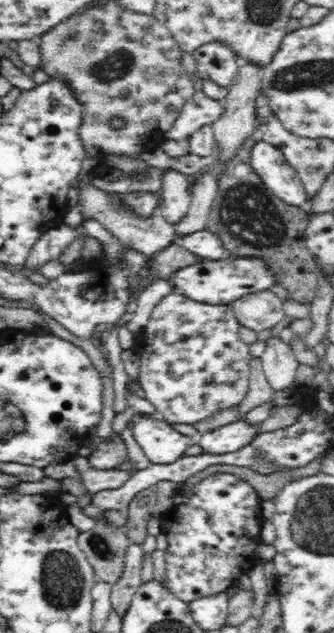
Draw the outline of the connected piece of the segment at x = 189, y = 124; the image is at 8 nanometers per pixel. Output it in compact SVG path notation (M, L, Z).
M196 91L182 106L178 119L172 124L172 128L164 133L164 137L186 143L194 132L216 122L222 112L224 112L222 101L212 99L202 91Z

